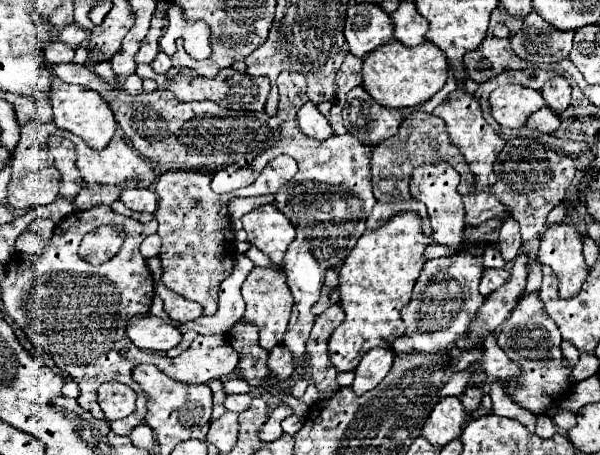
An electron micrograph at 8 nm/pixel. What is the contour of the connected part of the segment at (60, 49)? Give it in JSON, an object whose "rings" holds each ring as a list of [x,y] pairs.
{"rings":[[[52,41],[43,48],[43,51],[48,65],[58,65],[58,63],[72,63],[76,49],[72,45],[68,45],[68,43]]]}

